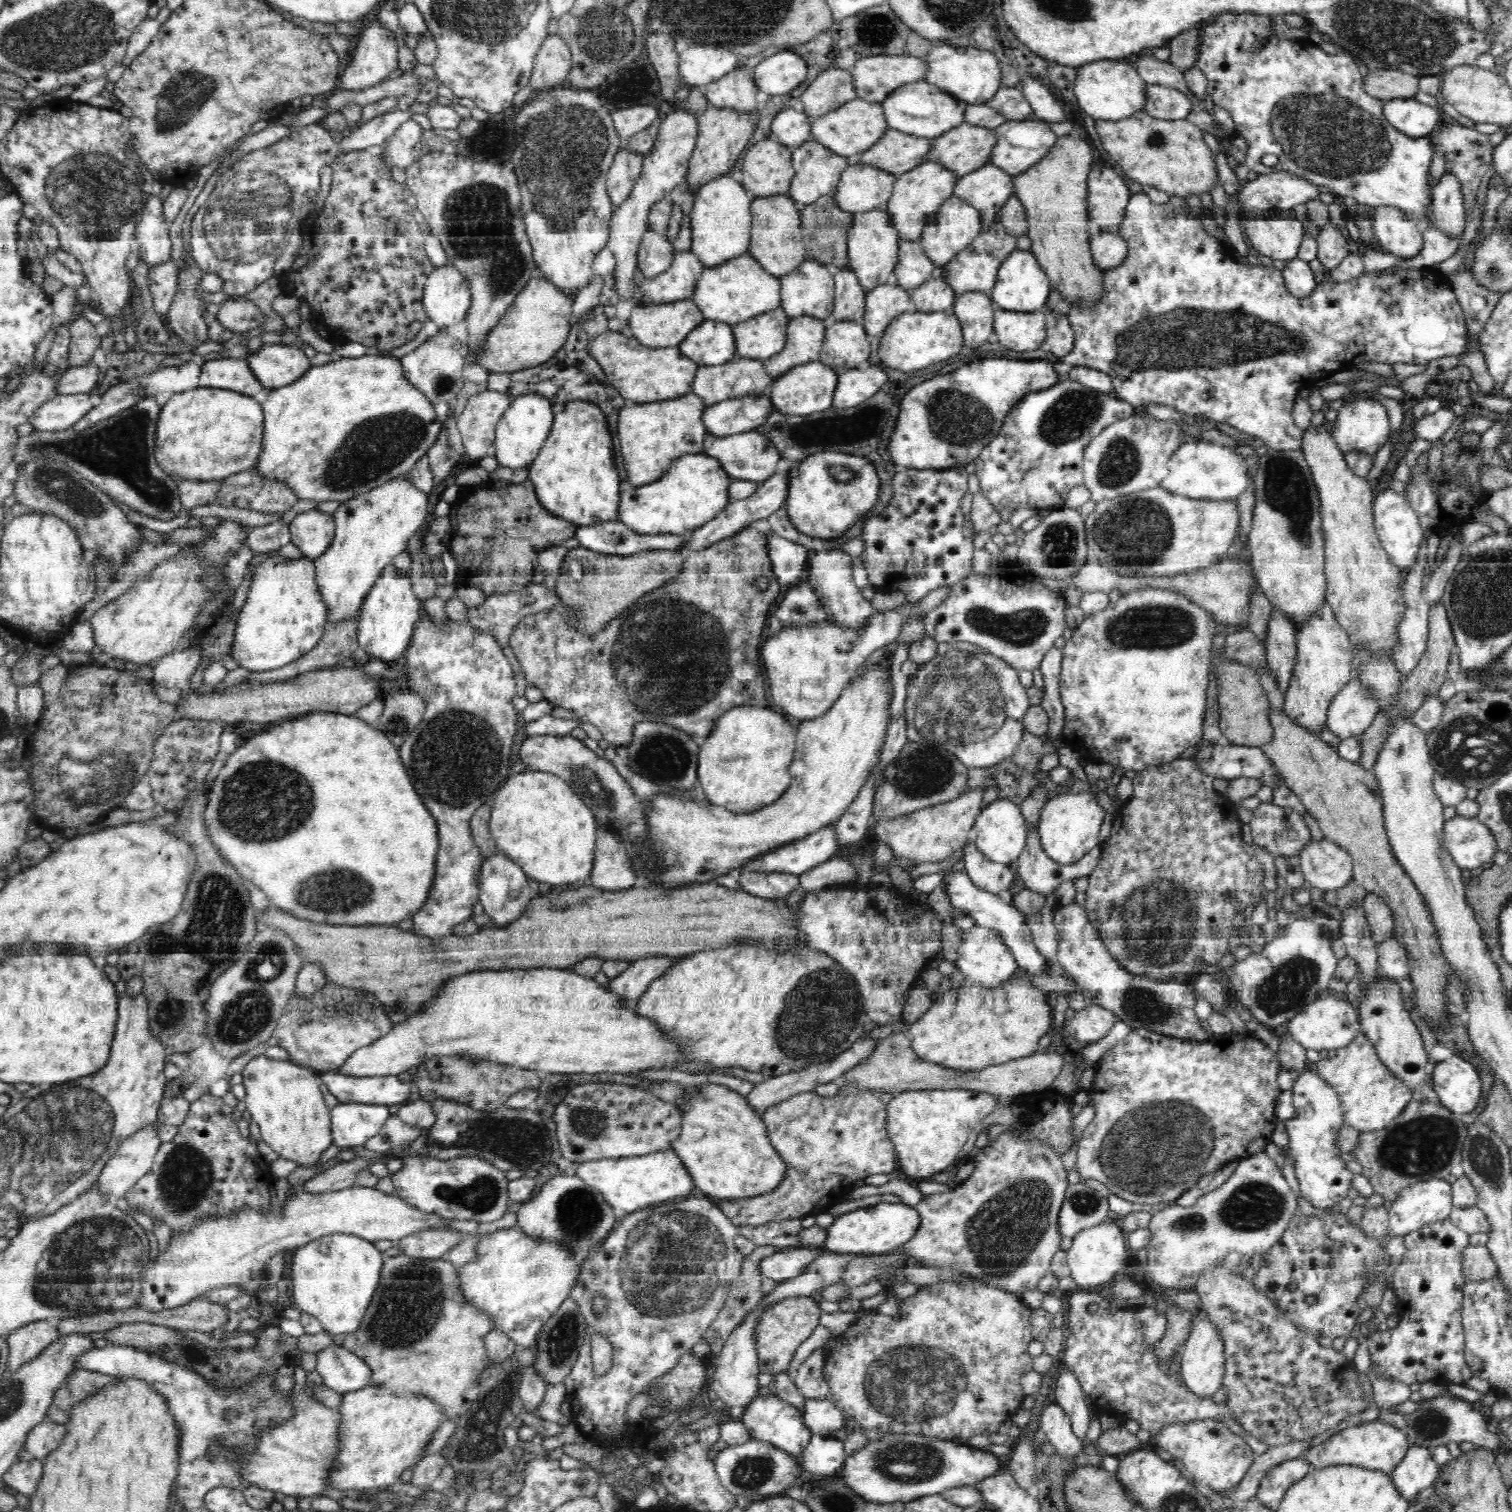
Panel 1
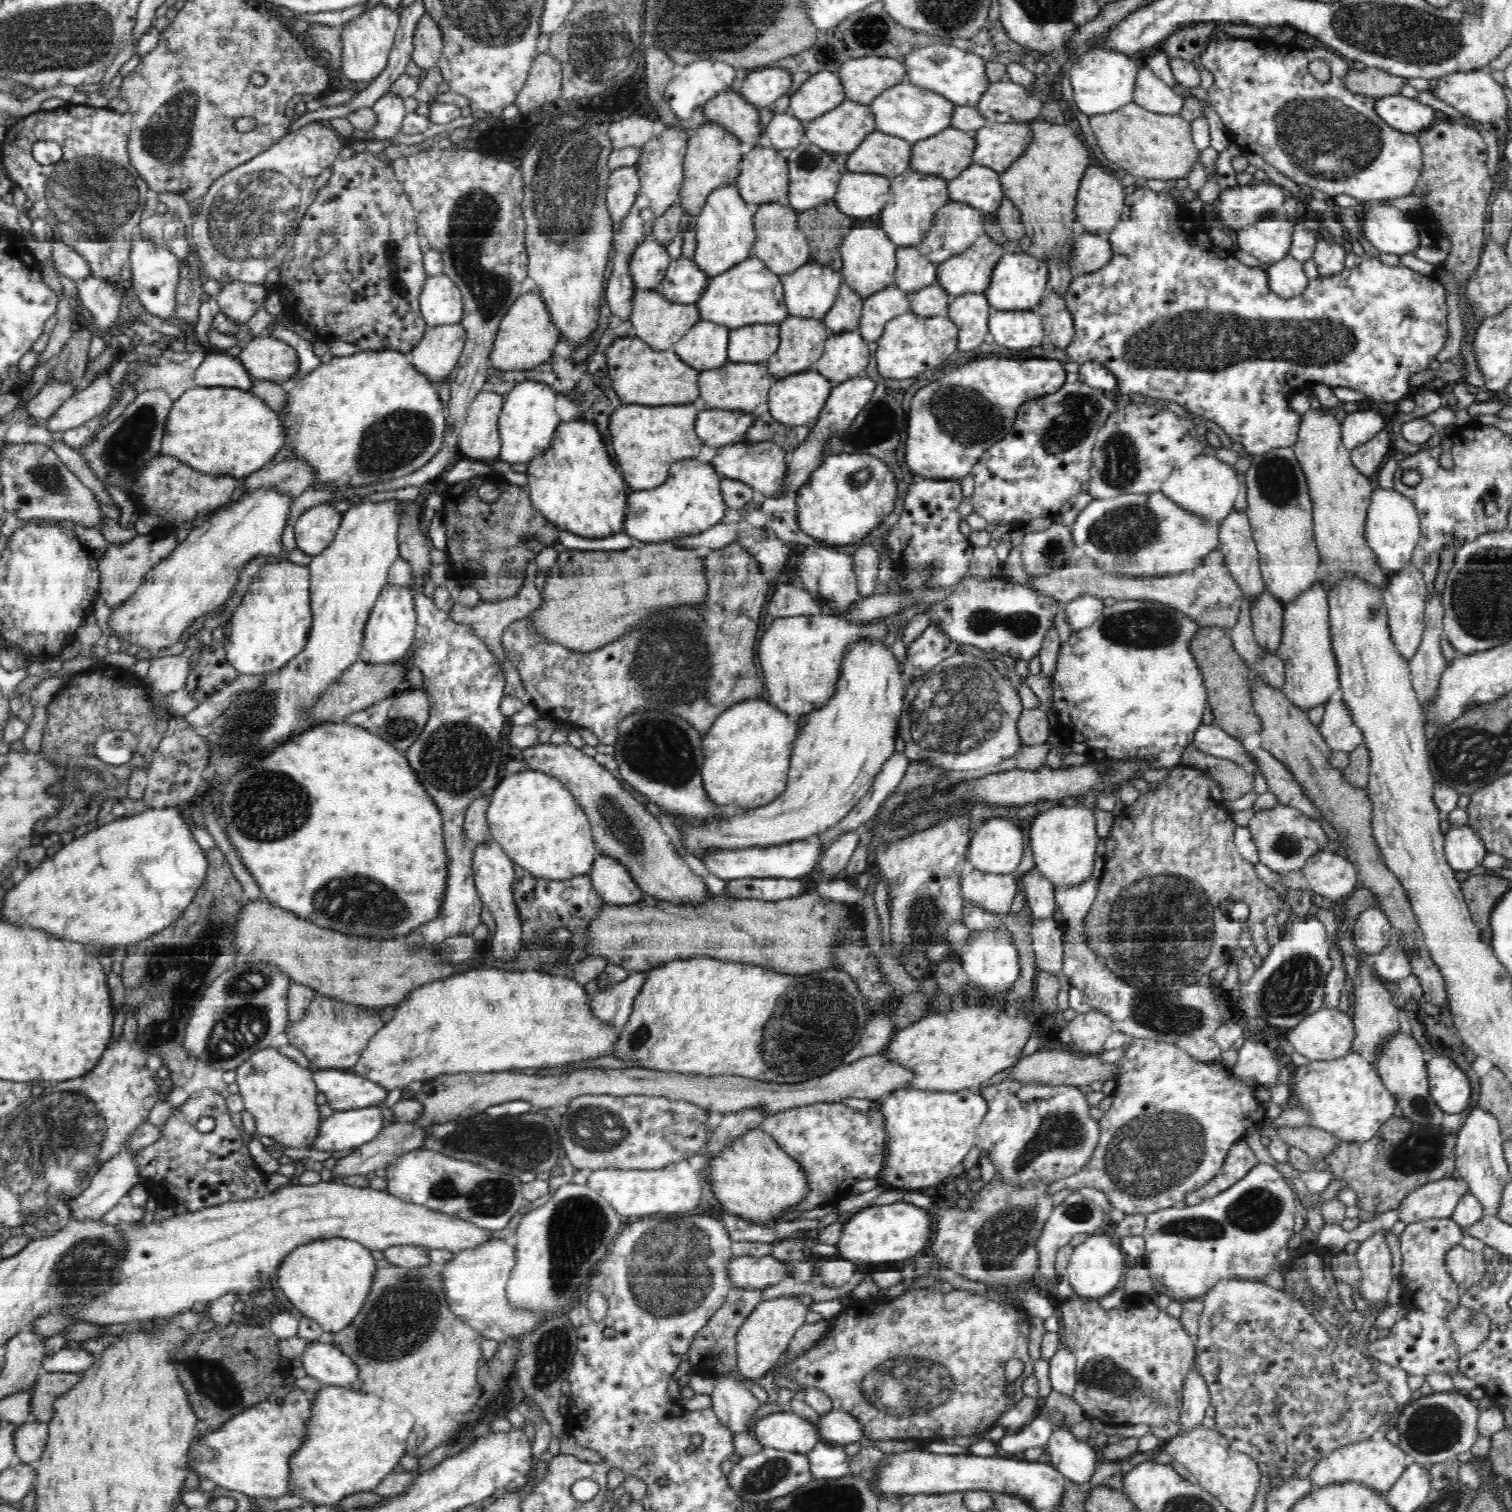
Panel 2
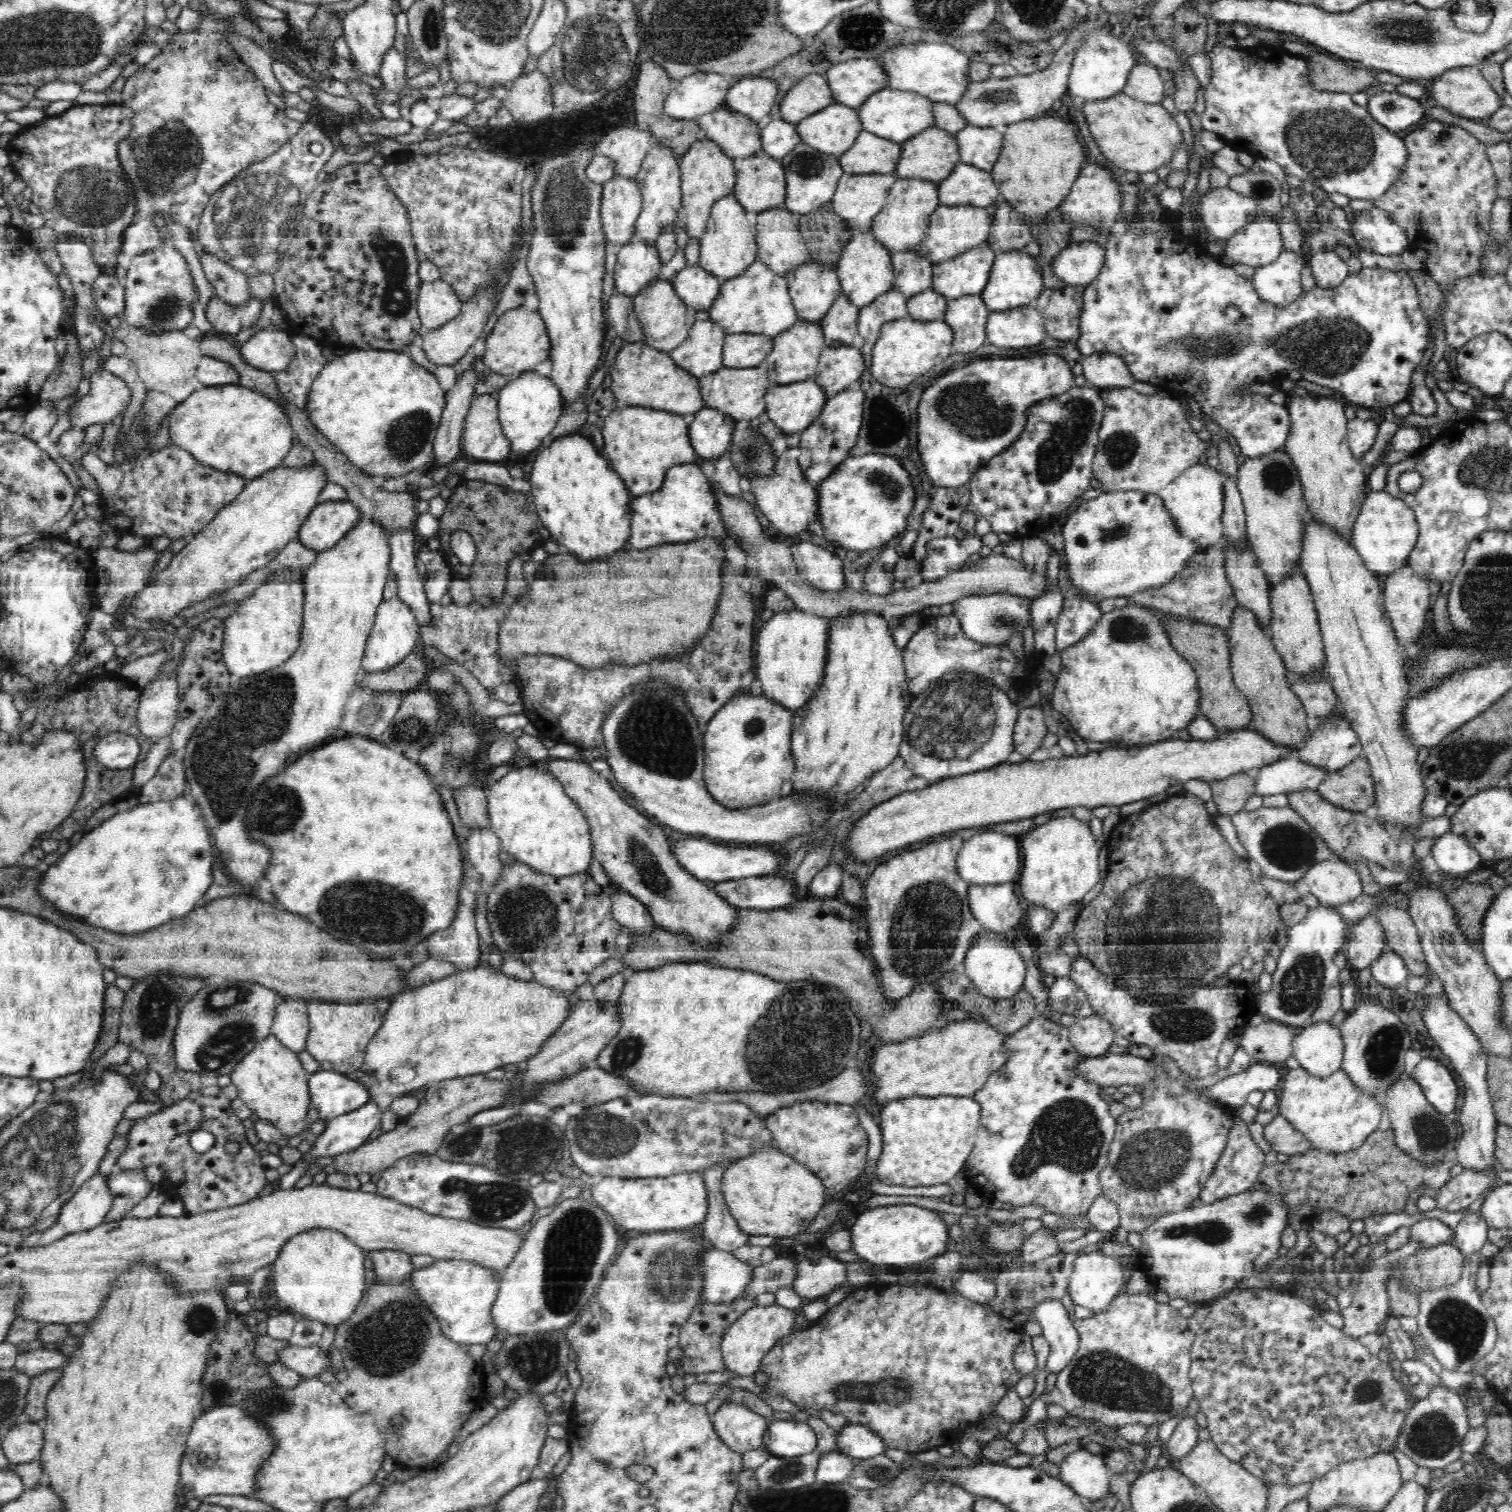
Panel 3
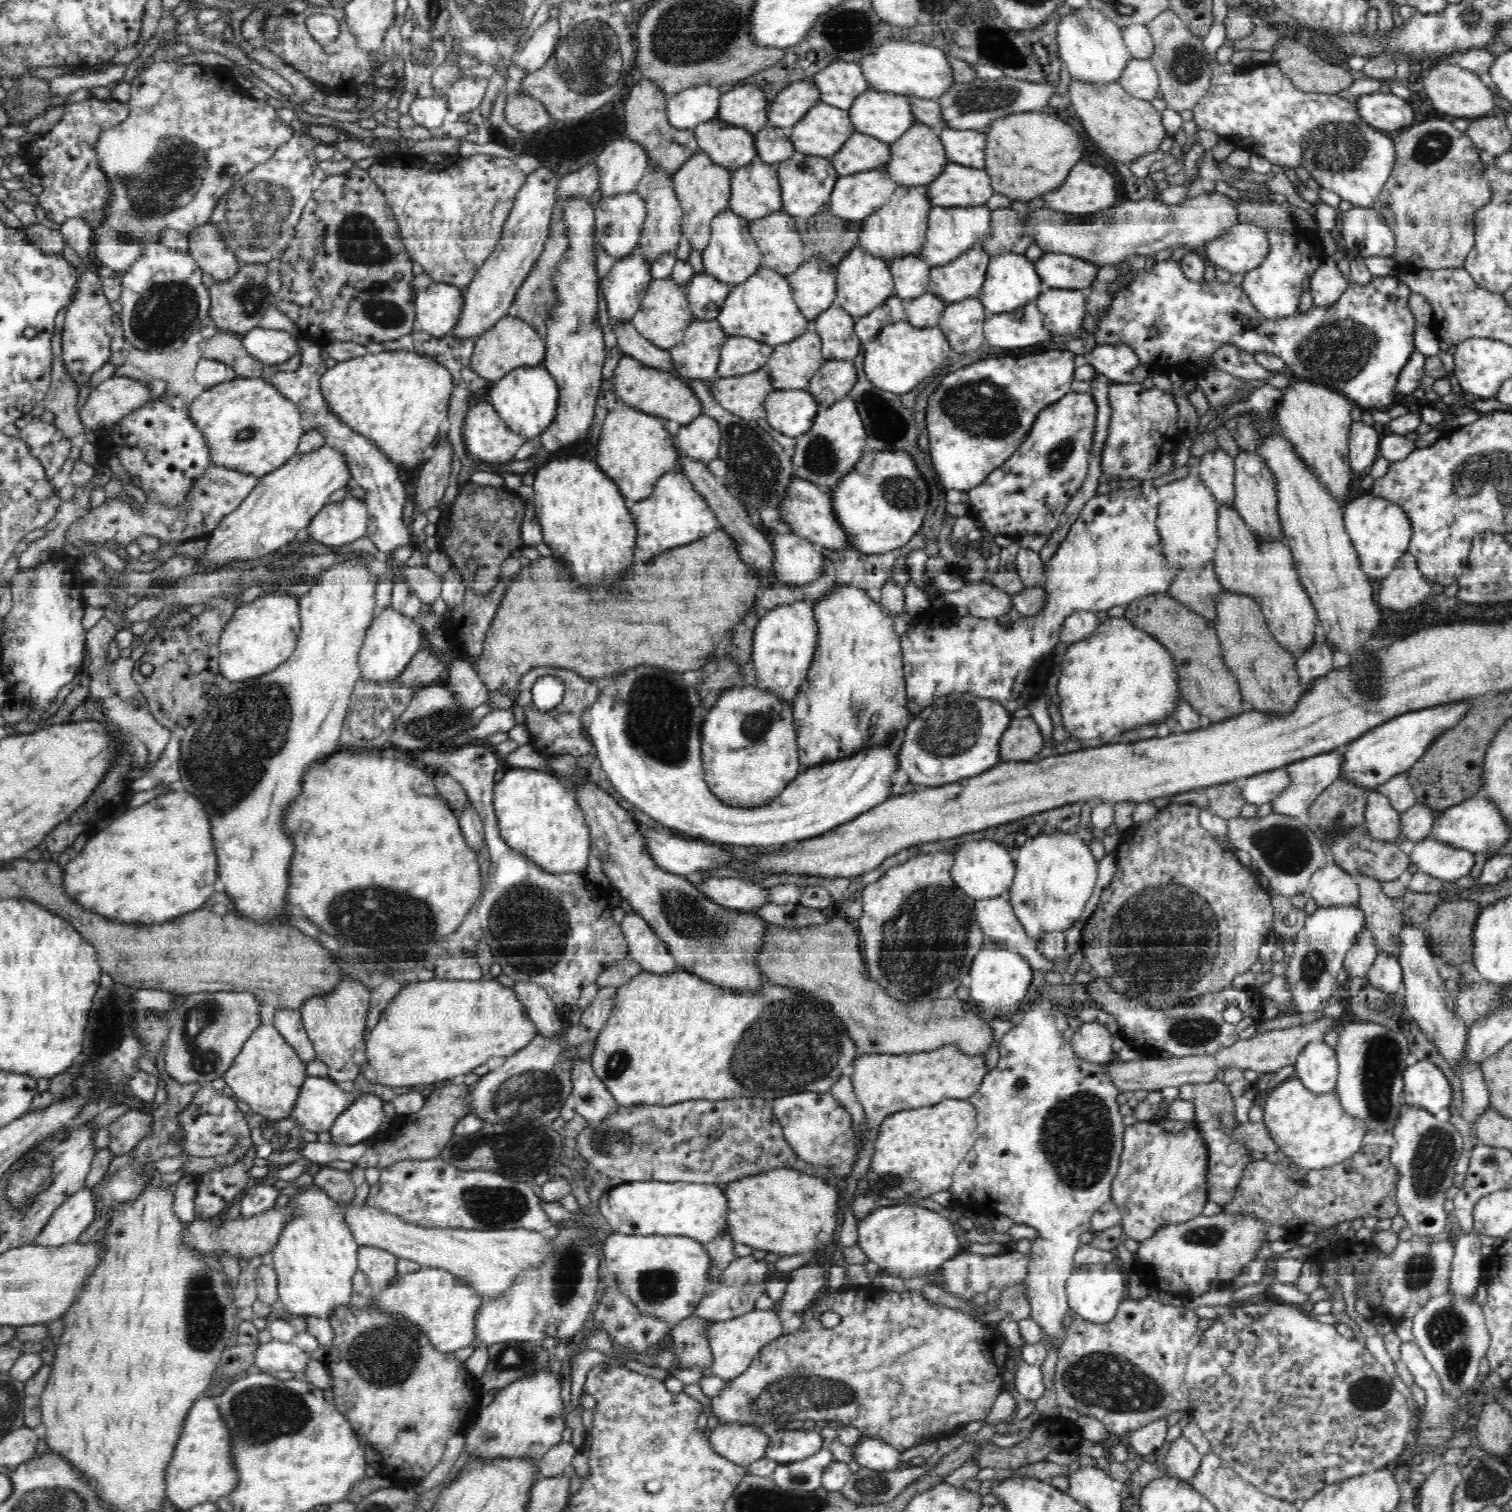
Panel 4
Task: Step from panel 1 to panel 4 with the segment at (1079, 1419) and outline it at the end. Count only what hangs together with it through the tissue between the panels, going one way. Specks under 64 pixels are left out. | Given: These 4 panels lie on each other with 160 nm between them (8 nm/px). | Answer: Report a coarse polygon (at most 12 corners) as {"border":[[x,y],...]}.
{"border":[[1048,997],[969,1098],[955,1210],[1038,1231],[1024,1296],[1054,1344],[1124,1150],[1103,1066]]}

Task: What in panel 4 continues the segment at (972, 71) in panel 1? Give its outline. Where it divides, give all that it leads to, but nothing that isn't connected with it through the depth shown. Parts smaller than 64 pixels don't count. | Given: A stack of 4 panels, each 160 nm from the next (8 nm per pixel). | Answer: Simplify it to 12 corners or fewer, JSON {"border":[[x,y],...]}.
{"border":[[890,40],[858,62],[871,90],[937,99],[955,85],[940,47]]}

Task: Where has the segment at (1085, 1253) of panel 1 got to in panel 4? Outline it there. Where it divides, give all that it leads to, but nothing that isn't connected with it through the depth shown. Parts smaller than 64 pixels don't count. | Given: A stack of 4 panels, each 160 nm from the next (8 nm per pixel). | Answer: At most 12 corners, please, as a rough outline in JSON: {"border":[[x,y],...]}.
{"border":[[1096,1262],[1073,1270],[1070,1312],[1096,1324],[1116,1317],[1124,1272]]}

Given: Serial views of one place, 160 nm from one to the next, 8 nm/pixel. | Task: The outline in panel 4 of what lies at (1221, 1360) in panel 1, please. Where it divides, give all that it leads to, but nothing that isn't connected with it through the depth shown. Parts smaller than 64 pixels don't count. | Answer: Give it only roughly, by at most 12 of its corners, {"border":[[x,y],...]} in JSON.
{"border":[[1181,1436],[1161,1466],[1165,1476],[1192,1483],[1201,1458]]}

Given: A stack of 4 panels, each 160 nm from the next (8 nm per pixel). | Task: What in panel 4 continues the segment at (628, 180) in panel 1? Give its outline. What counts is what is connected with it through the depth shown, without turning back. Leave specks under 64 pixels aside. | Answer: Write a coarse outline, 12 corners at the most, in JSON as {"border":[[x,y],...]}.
{"border":[[637,191],[602,197],[596,238],[619,261],[638,250],[647,210]]}

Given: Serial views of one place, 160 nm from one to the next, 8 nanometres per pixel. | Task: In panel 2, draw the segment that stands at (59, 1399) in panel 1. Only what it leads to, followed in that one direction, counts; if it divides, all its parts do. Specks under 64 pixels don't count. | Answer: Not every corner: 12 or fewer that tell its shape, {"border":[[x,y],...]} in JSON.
{"border":[[78,1373],[40,1375],[31,1389],[32,1417],[50,1421],[56,1400],[83,1380]]}

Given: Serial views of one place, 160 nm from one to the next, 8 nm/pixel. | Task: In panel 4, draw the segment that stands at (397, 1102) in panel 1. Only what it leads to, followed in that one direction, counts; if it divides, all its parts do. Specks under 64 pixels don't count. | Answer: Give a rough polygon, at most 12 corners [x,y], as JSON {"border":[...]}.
{"border":[[308,1076],[292,1112],[301,1134],[331,1130],[357,1095]]}

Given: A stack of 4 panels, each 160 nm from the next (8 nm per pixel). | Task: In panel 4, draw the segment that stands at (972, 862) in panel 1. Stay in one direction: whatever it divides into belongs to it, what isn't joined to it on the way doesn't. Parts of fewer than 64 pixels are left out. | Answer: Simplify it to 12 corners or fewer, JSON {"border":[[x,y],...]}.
{"border":[[1010,890],[978,900],[977,922],[1000,947],[1052,972],[1012,910]]}

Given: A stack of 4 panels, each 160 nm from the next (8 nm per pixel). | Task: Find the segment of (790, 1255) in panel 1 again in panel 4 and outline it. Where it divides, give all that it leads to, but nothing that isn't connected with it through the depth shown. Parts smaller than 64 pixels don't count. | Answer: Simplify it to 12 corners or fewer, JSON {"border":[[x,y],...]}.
{"border":[[686,1236],[604,1242],[642,1315],[678,1325],[710,1293],[715,1262]]}

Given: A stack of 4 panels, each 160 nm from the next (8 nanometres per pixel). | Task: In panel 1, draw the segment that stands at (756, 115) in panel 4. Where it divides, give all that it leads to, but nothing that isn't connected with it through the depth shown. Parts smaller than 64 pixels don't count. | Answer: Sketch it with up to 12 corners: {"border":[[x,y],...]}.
{"border":[[784,49],[756,66],[756,89],[770,96],[797,88],[804,58]]}

